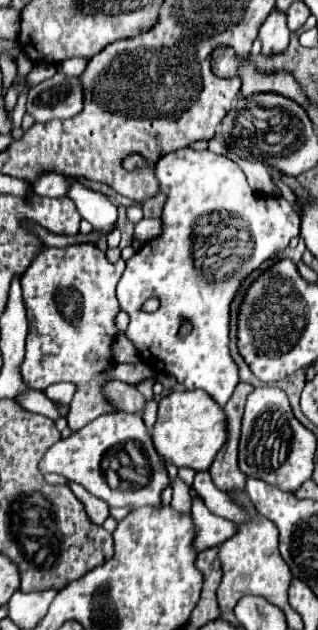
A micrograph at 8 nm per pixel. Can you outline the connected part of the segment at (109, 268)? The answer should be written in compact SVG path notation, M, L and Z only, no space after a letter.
M74 245L68 249L46 247L20 279L28 313L26 353L20 375L30 389L40 391L60 381L76 385L66 415L70 431L82 429L100 415L120 411L110 403L104 387L110 381L106 373L114 365L112 343L118 335L114 319L120 311L116 285L124 265L124 259L110 263L104 251L94 245Z

